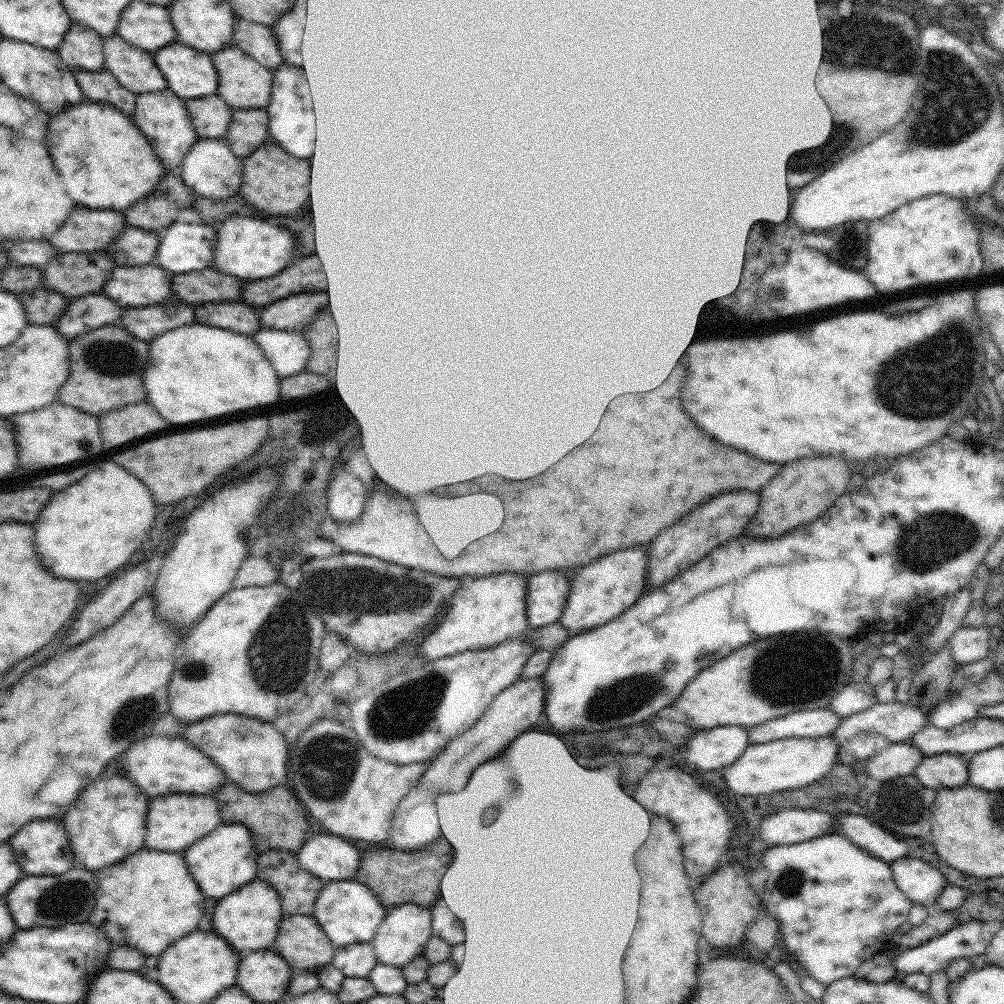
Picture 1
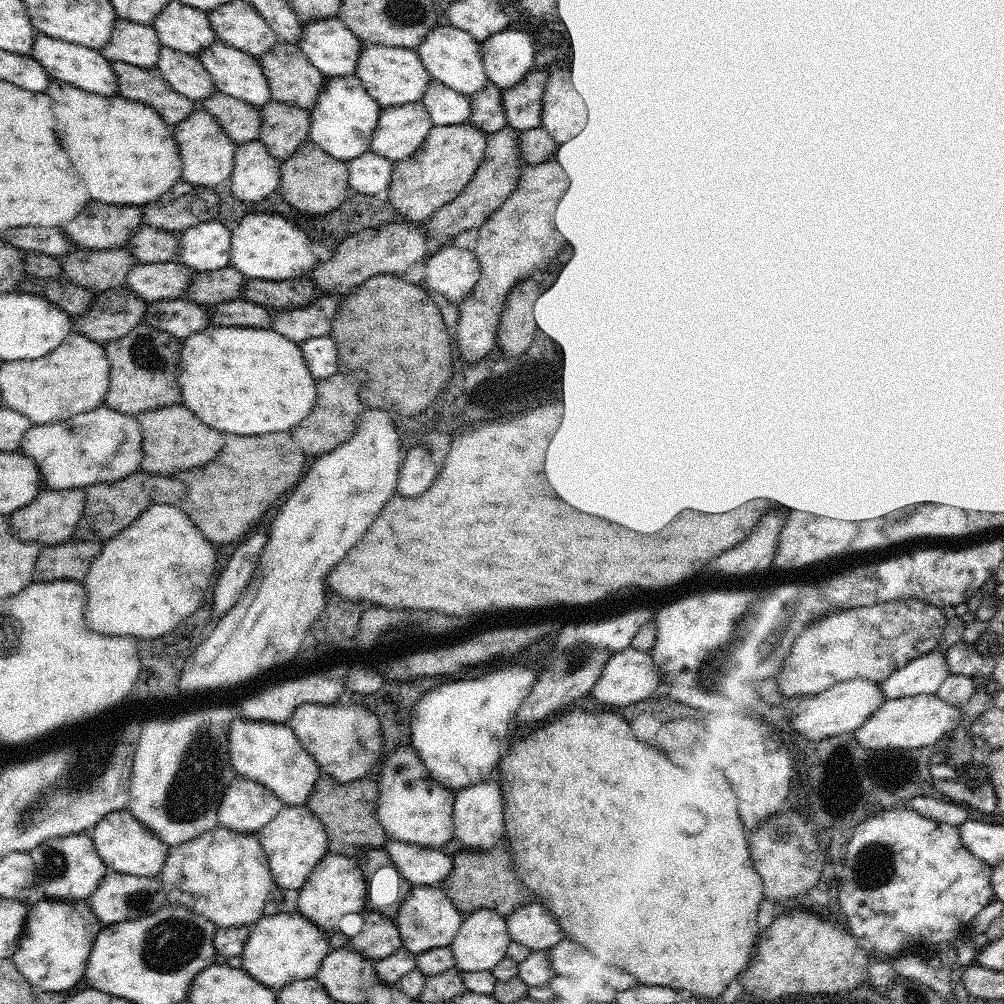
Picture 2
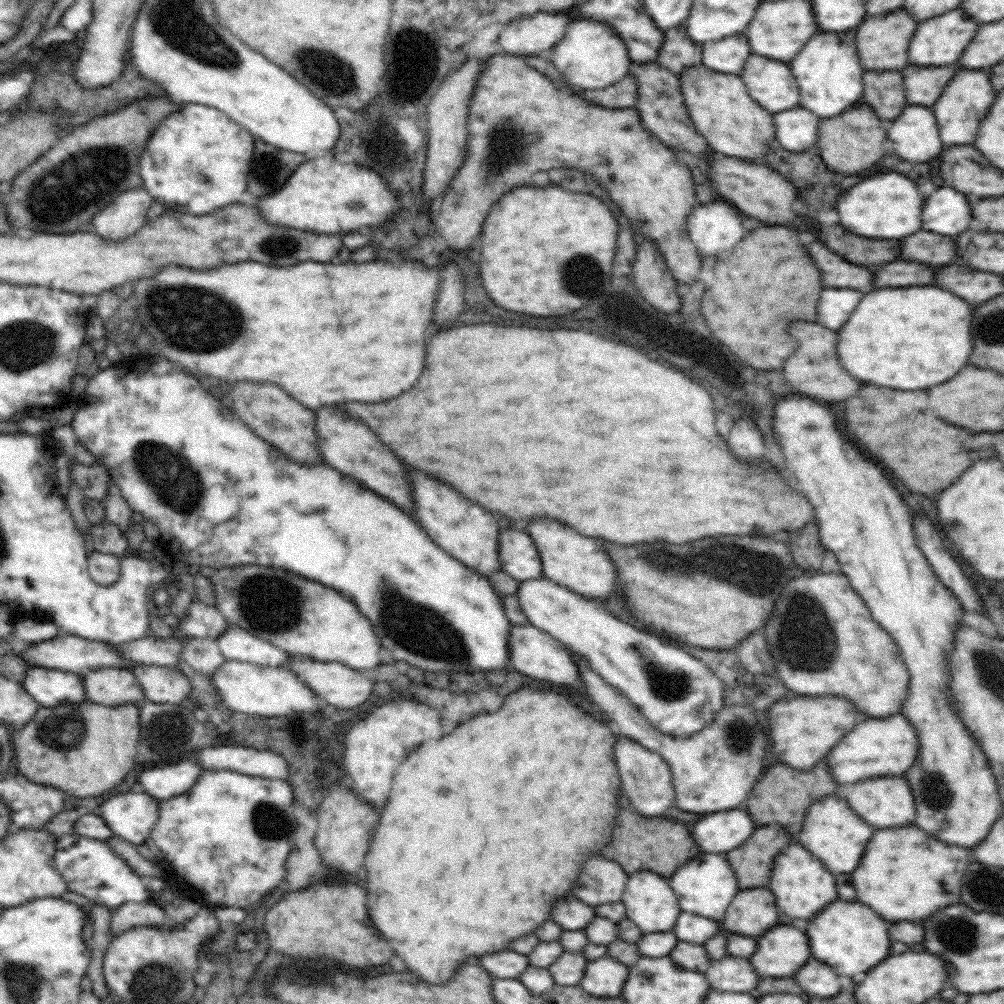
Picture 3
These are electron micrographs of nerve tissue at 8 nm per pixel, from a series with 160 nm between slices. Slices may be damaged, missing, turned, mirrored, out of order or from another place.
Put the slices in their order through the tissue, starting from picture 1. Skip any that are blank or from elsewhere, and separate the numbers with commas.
1, 3, 2

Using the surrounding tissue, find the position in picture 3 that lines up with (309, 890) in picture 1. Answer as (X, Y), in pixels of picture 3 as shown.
(752, 863)

